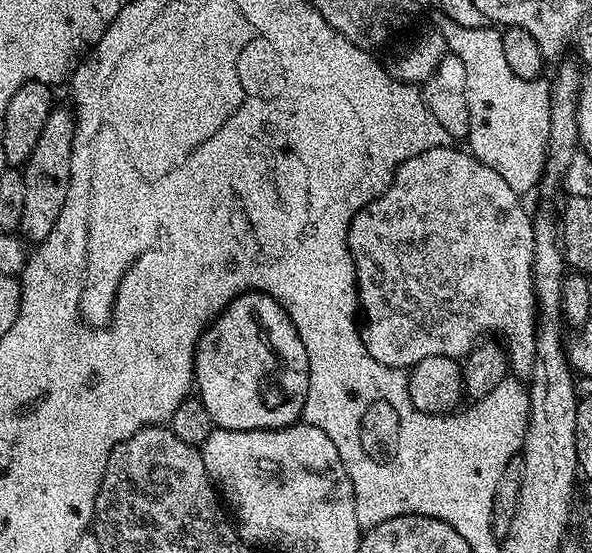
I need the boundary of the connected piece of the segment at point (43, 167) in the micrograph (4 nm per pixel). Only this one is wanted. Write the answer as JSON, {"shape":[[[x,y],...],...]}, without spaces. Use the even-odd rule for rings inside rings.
{"shape":[[[54,107],[47,123],[43,123],[43,131],[39,135],[39,143],[35,143],[35,151],[31,151],[31,159],[23,166],[27,196],[23,203],[20,232],[26,238],[44,239],[53,233],[55,219],[61,217],[65,202],[71,194],[69,180],[75,177],[75,171],[71,167],[71,151],[78,135],[74,110]]]}

